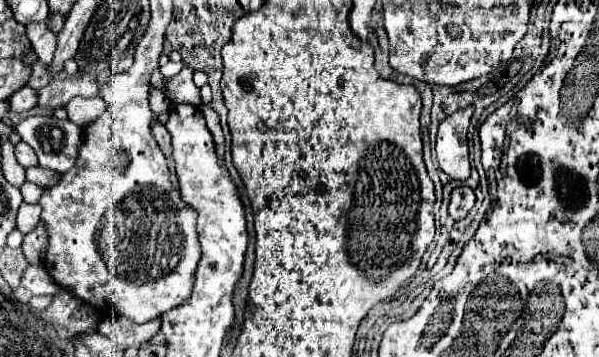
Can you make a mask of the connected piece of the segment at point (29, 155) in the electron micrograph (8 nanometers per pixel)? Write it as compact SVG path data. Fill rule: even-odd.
M23 142L17 144L17 162L19 162L25 170L37 166L37 156L35 156L33 148L29 148L29 144L23 144Z

